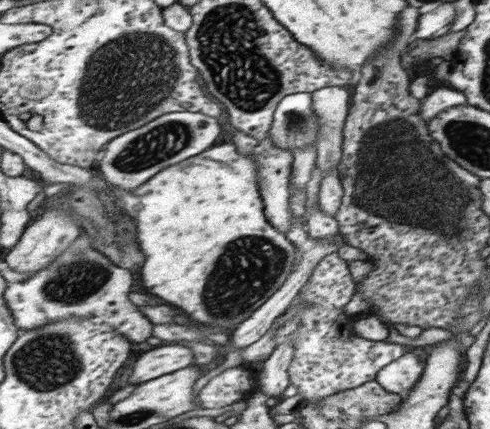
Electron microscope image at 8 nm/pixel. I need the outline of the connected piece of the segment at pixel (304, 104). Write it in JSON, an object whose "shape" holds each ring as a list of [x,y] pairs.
{"shape":[[[308,92],[282,99],[269,132],[278,148],[294,152],[296,149],[317,147],[321,122],[314,112],[313,103],[313,97]]]}

